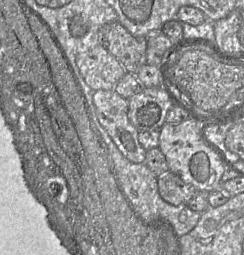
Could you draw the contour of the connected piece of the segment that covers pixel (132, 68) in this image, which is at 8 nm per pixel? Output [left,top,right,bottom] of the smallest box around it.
[107,21,146,74]

